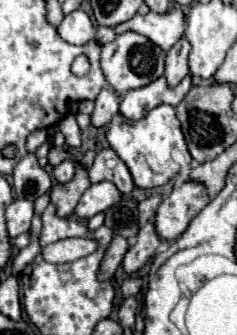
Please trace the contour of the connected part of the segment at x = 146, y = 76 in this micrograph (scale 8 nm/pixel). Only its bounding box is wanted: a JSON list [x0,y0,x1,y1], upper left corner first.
[101,32,165,94]

